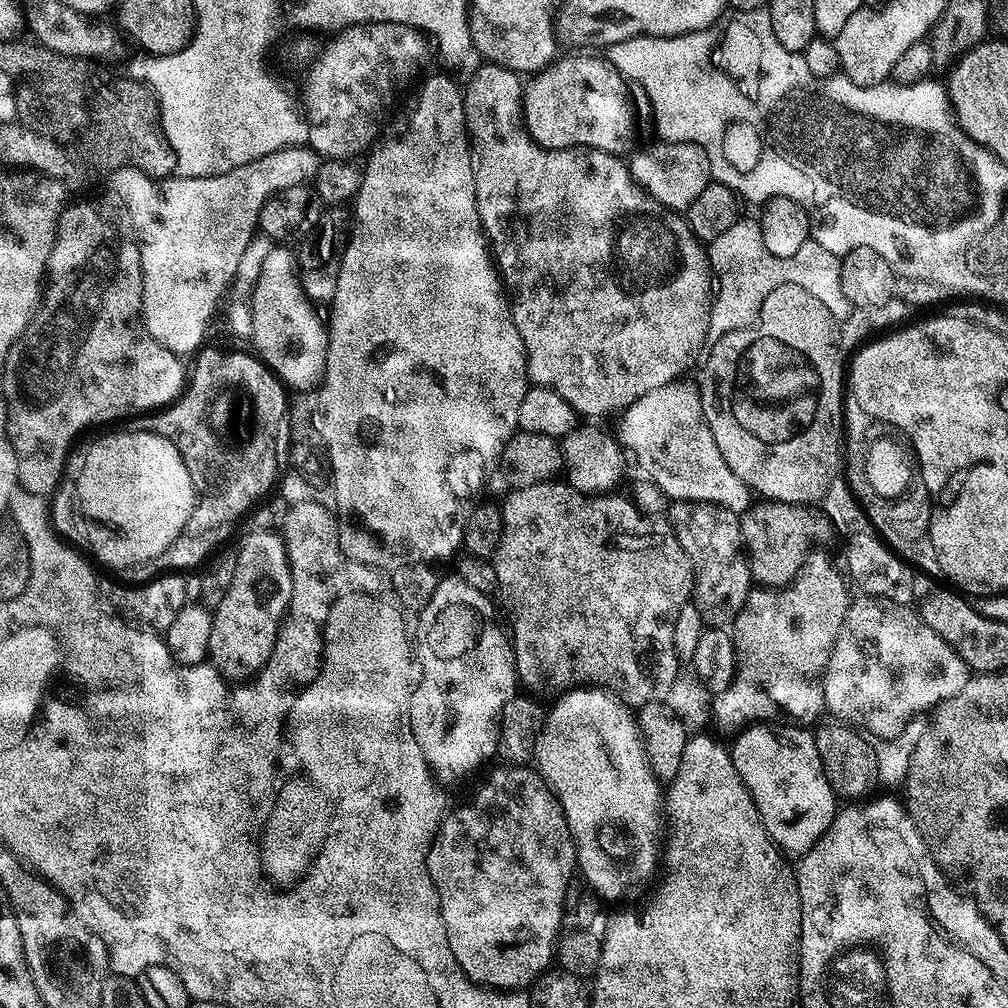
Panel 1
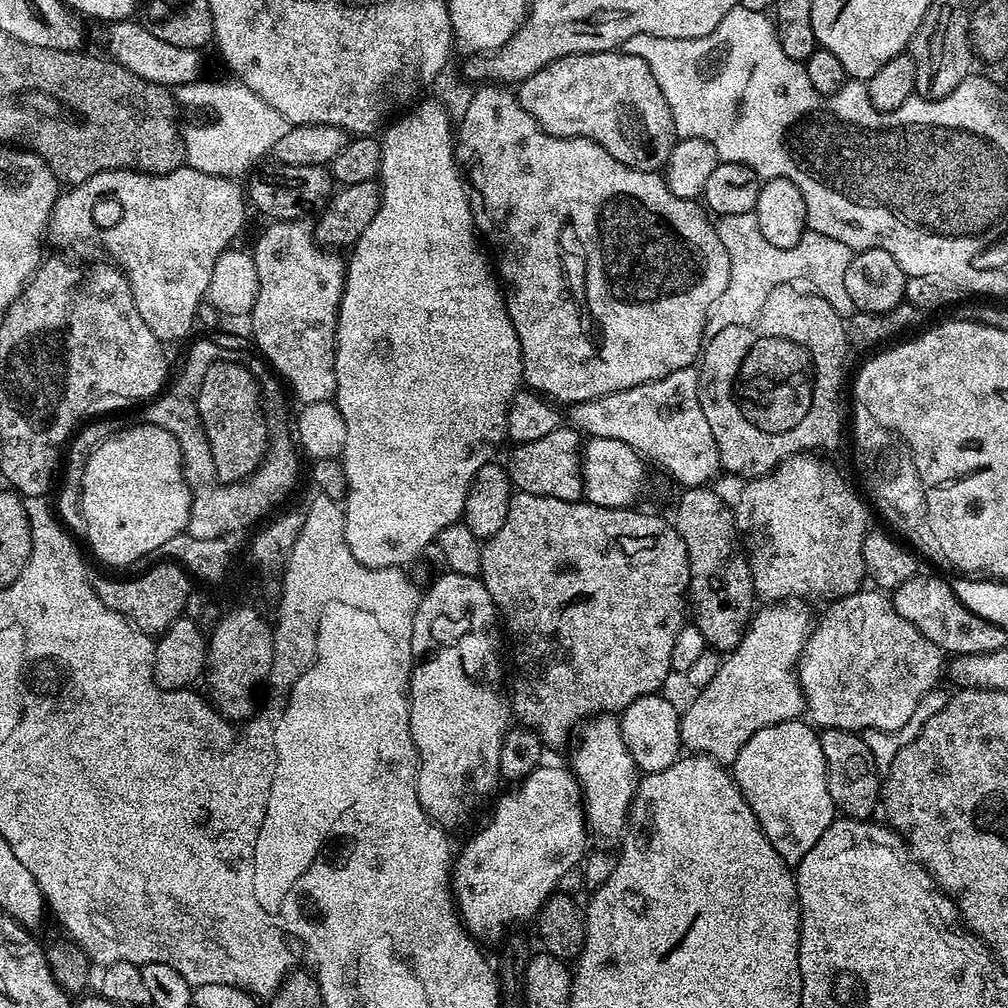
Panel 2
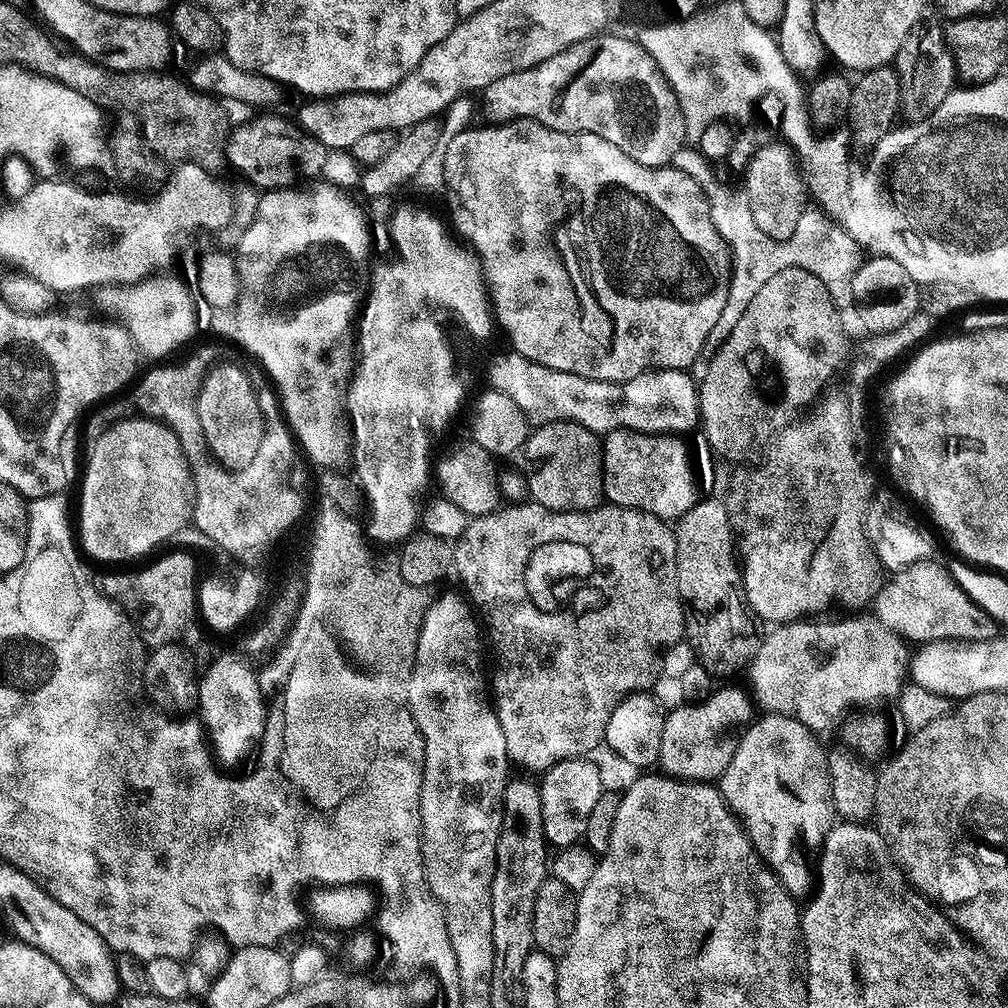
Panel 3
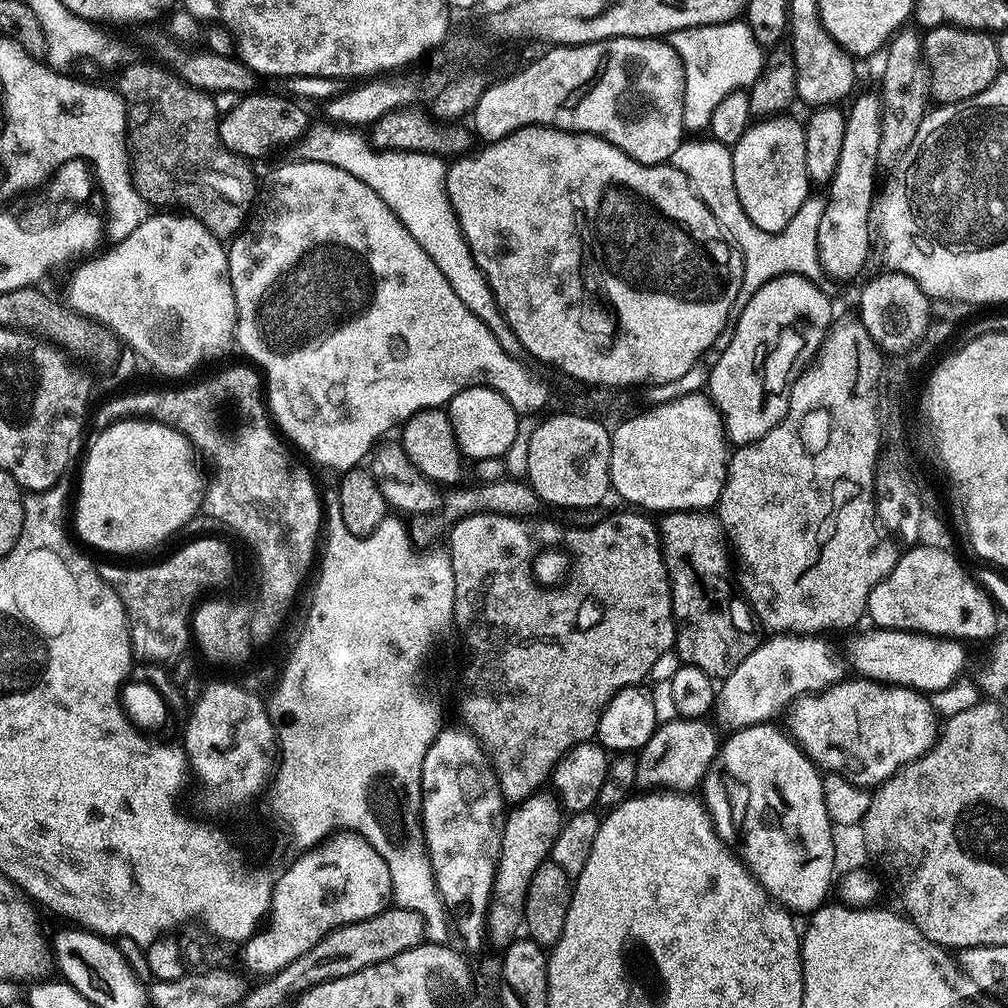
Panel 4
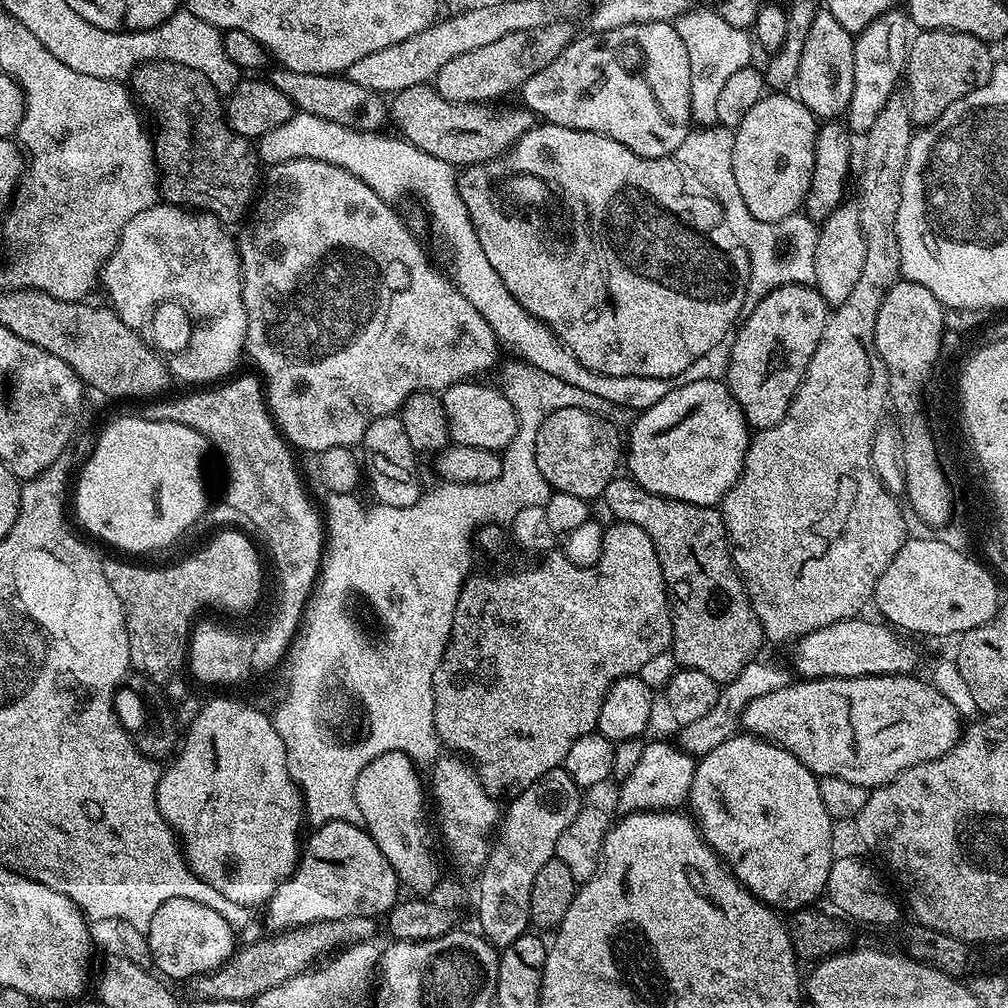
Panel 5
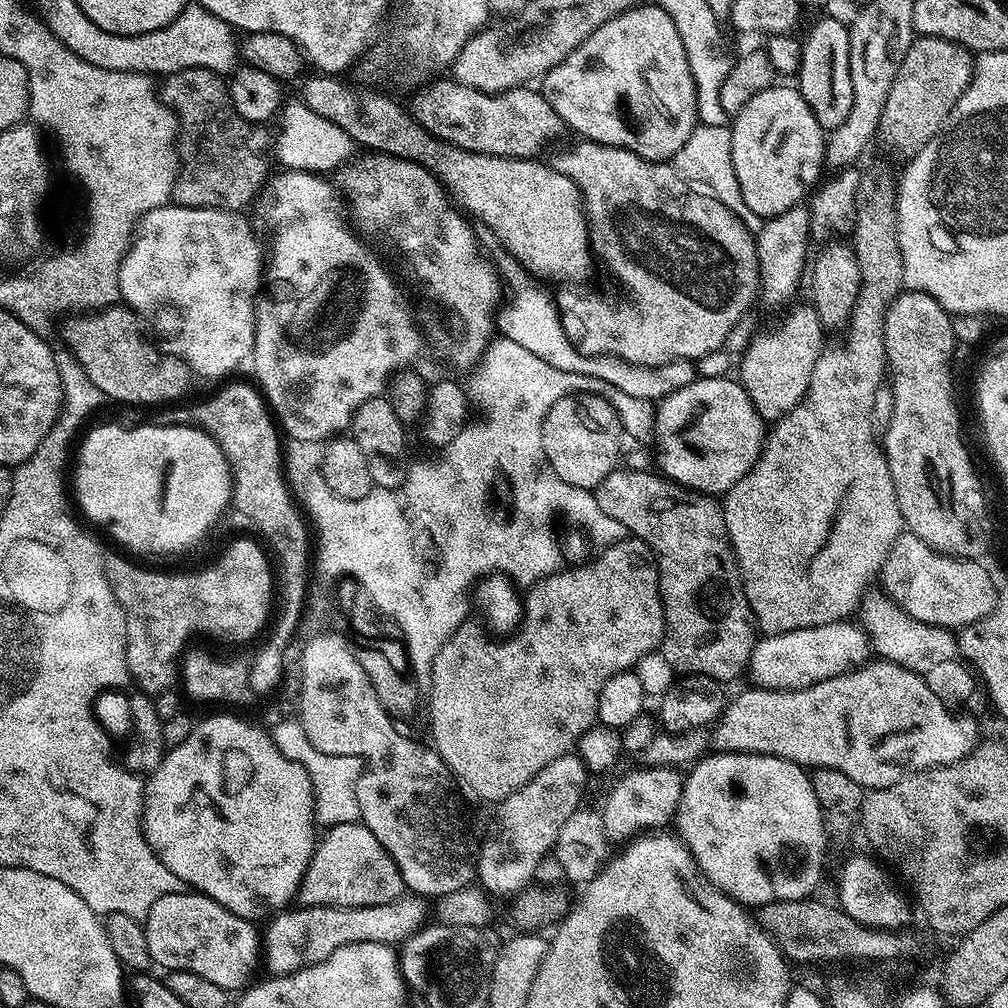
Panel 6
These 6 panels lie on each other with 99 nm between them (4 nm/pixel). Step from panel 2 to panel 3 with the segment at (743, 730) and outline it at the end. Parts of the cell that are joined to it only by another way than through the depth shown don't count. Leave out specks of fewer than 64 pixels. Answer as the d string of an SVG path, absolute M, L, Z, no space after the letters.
M717 687L707 700L684 702L681 708L669 711L662 726L659 771L678 780L719 781L726 766L730 766L730 758L734 758L738 733L753 719L753 697L744 692L740 688Z

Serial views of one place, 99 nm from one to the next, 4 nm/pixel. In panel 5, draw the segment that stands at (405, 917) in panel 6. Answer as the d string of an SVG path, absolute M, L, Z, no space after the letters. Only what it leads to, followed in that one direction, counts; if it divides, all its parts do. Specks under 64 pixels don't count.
M355 916L341 920L323 920L317 924L307 924L302 928L281 931L273 935L276 936L273 940L260 940L249 948L241 947L216 972L207 972L204 976L195 977L190 987L202 1000L226 998L250 1002L258 994L303 973L311 965L308 963L318 959L323 952L331 953L341 946L371 939L376 932L376 924L377 921L371 916Z

